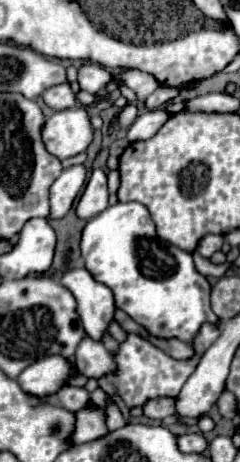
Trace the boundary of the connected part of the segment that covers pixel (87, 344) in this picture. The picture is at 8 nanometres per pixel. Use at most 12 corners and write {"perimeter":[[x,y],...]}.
{"perimeter":[[84,336],[76,346],[76,368],[88,378],[114,372],[100,340]]}

